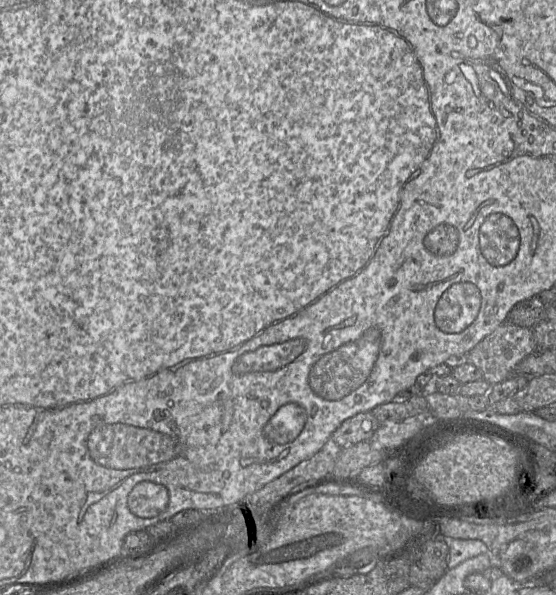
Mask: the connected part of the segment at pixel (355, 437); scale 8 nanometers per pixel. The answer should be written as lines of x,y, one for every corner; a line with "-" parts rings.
361,412
343,421
331,437
342,448
372,439
379,425
372,412

